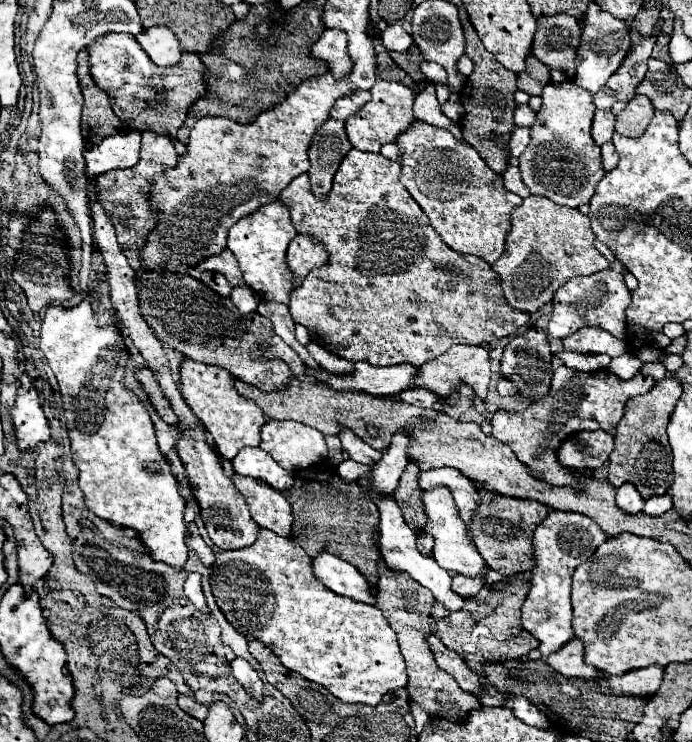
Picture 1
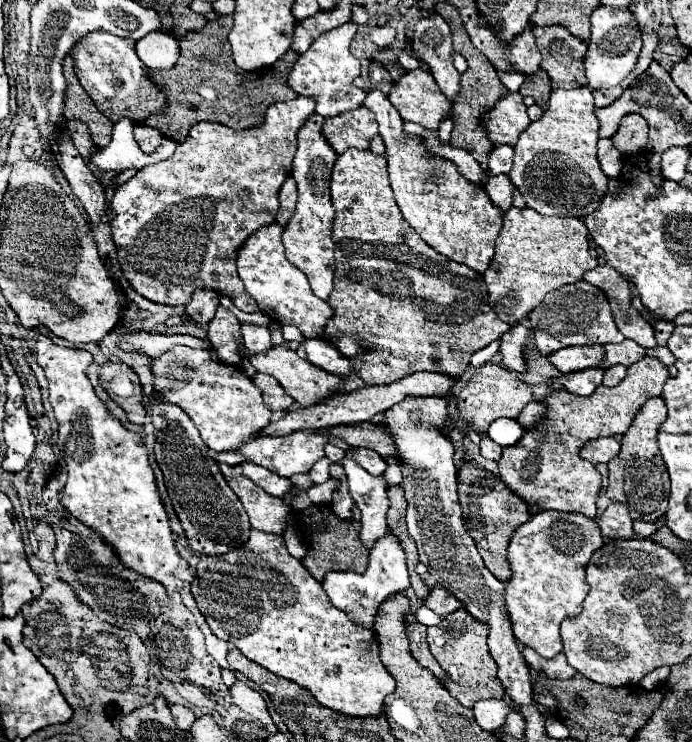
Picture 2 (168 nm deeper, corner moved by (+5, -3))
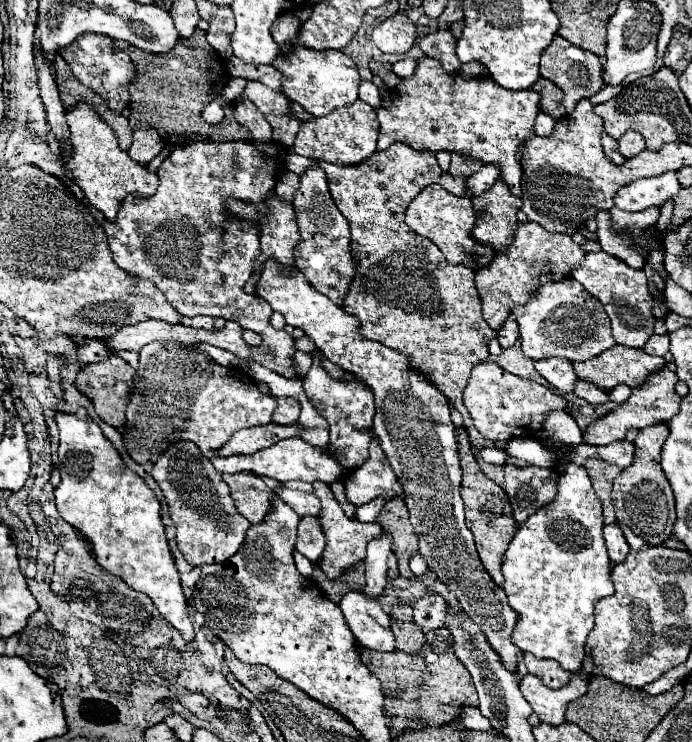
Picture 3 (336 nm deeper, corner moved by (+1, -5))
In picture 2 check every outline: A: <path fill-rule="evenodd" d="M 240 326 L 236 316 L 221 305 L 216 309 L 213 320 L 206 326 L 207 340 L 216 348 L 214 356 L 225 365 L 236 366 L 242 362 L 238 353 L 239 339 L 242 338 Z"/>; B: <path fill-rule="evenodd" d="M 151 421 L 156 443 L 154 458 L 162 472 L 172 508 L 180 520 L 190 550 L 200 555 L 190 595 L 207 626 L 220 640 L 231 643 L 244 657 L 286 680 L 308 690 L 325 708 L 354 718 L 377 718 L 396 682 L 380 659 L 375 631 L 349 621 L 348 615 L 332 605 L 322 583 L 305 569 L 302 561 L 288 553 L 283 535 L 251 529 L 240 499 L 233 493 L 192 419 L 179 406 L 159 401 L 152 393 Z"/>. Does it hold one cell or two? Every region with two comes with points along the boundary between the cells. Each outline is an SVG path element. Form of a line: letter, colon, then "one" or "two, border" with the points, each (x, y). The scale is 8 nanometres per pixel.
A: one
B: two, border (251, 529), (247, 539), (240, 546), (217, 555), (200, 555)

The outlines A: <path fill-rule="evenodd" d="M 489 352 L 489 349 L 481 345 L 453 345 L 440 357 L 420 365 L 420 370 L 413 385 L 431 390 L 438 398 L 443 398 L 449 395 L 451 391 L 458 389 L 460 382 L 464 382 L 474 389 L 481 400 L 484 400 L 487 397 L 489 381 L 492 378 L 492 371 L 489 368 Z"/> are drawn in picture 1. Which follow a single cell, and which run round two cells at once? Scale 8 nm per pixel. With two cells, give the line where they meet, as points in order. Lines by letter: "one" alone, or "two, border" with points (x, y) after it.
A: one

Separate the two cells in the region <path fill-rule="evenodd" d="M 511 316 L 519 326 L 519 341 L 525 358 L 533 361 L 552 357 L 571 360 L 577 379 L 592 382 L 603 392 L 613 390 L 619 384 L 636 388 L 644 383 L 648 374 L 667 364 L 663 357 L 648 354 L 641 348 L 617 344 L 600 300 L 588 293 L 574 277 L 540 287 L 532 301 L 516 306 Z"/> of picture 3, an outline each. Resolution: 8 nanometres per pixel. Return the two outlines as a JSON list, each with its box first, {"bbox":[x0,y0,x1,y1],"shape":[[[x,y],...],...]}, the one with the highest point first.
[{"bbox":[511,277,617,363],"shape":[[[574,277],[540,287],[532,301],[516,306],[511,316],[519,326],[522,353],[533,361],[559,357],[573,363],[585,362],[617,346],[610,319],[600,300]]]},{"bbox":[573,344,666,392],"shape":[[[617,344],[591,360],[573,363],[573,368],[576,371],[577,379],[592,382],[601,391],[608,392],[619,384],[627,384],[630,389],[636,388],[644,383],[648,374],[663,368],[666,364],[663,357],[648,354],[641,348],[629,348],[629,346]]]}]

